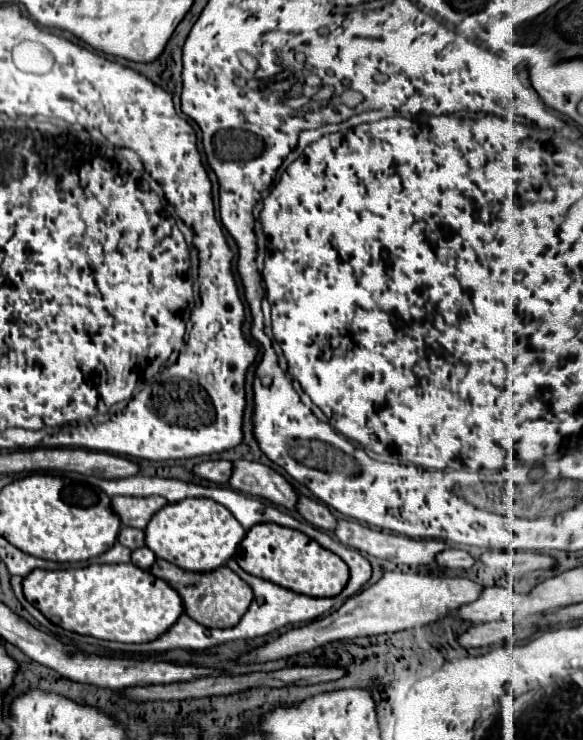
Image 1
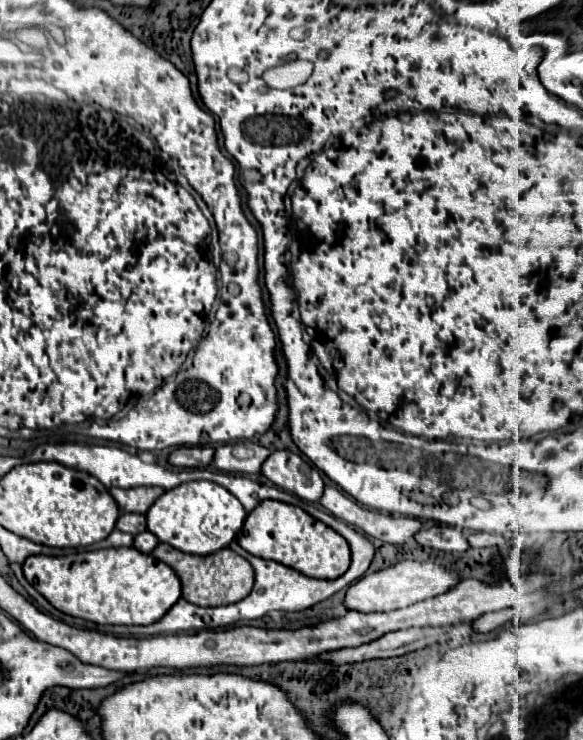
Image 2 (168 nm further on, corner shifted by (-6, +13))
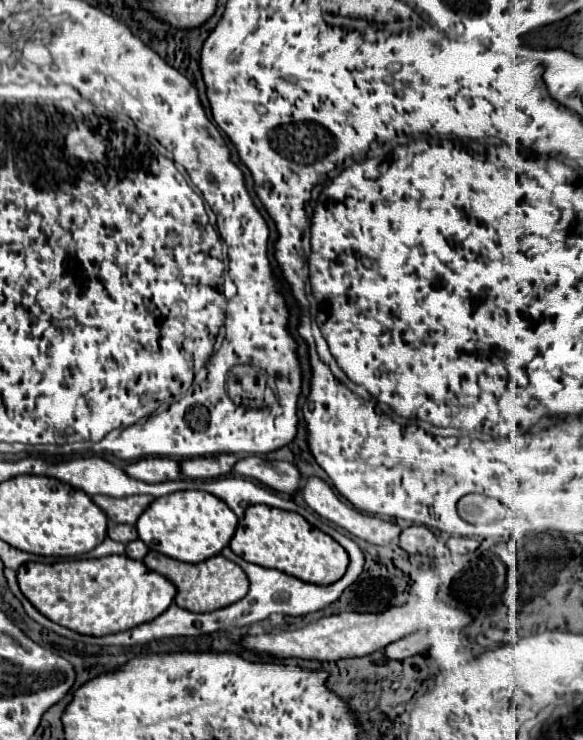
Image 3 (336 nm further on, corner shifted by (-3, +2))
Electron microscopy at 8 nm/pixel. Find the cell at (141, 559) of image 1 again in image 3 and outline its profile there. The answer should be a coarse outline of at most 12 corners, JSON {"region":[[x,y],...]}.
{"region":[[141,541],[127,545],[127,557],[143,559],[147,545]]}

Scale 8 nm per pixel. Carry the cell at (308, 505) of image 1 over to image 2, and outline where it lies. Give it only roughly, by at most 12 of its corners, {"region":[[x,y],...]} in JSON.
{"region":[[288,450],[272,452],[262,474],[306,502],[324,494],[320,472]]}

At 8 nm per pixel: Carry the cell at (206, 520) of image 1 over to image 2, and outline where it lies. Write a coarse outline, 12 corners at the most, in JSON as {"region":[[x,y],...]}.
{"region":[[206,480],[146,512],[160,542],[198,556],[228,548],[246,510]]}

